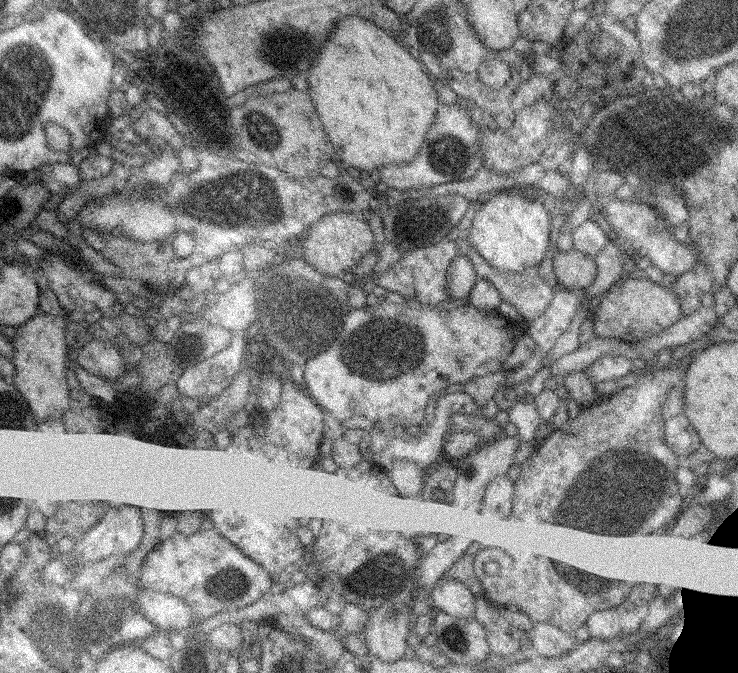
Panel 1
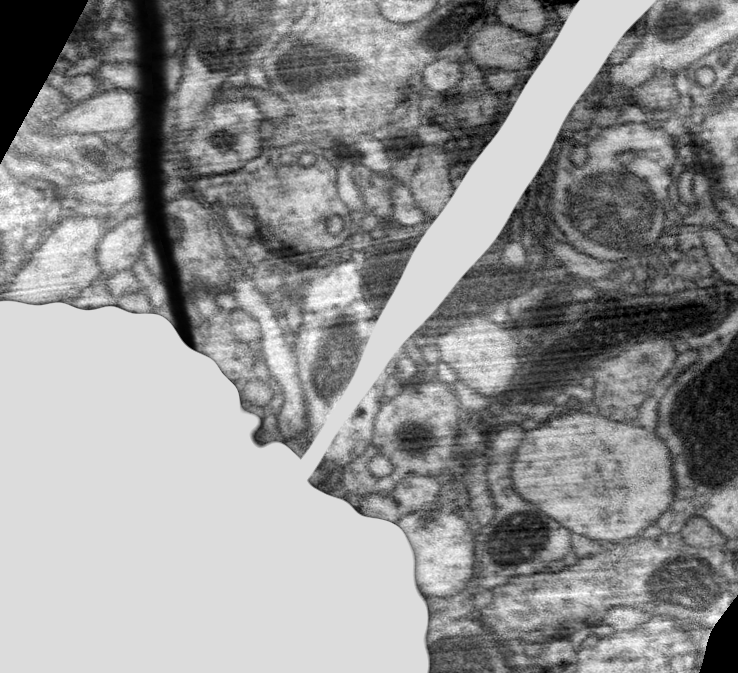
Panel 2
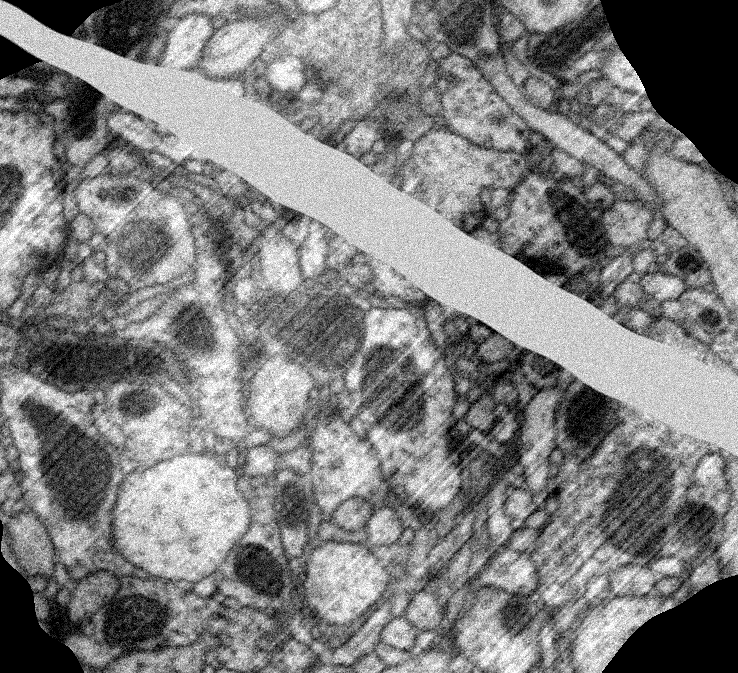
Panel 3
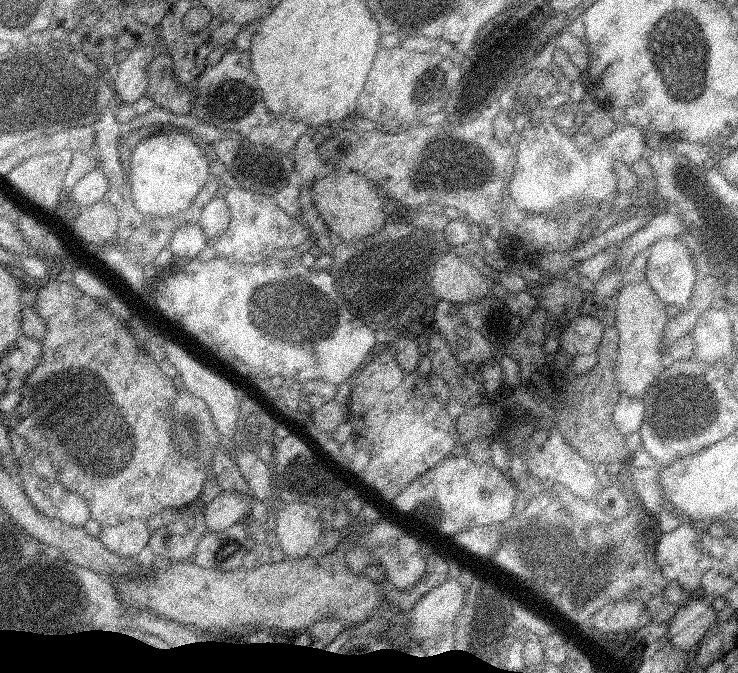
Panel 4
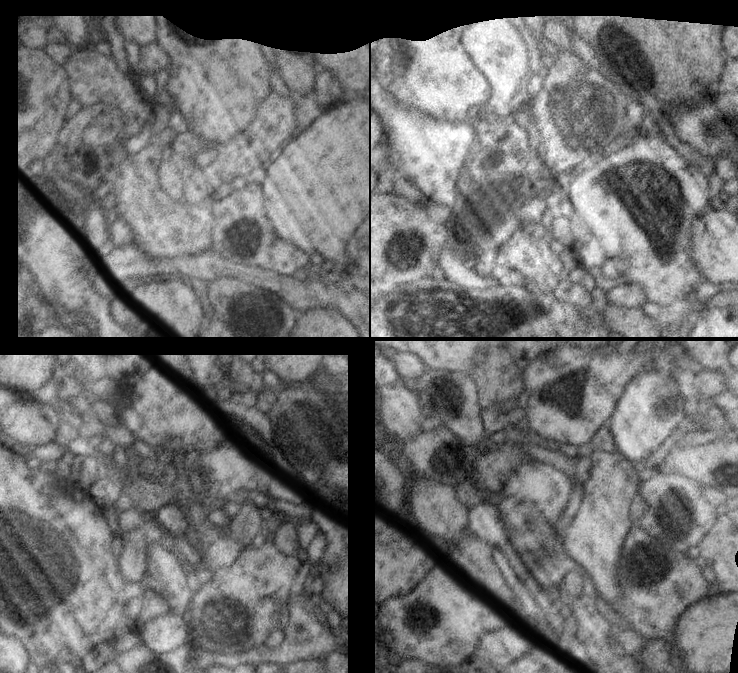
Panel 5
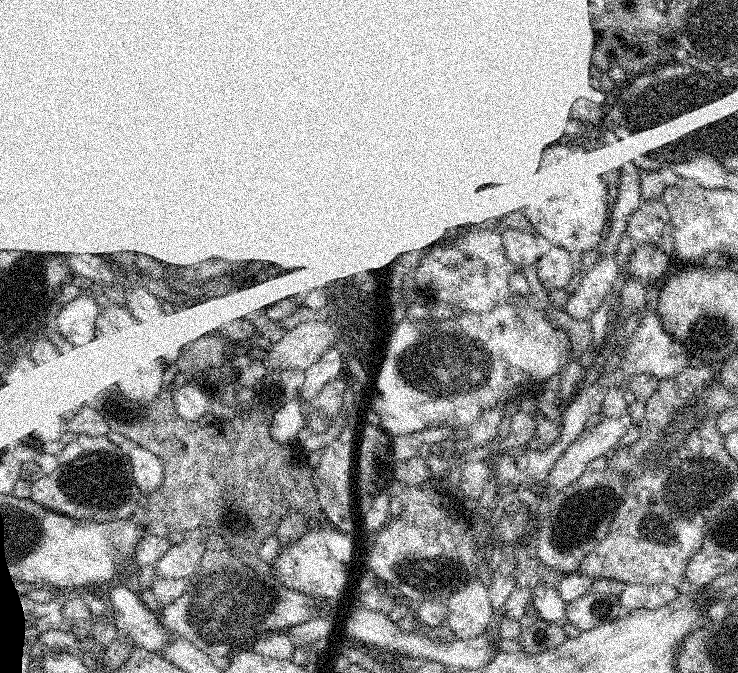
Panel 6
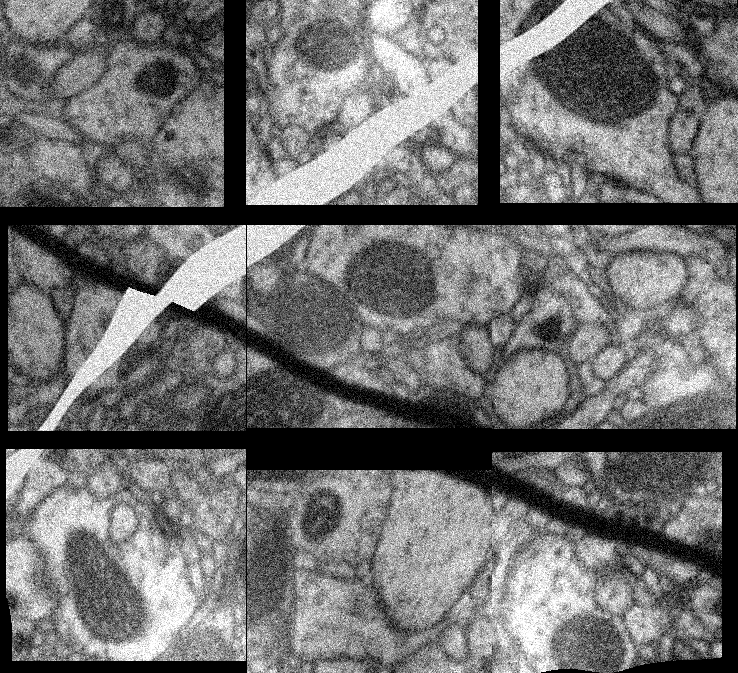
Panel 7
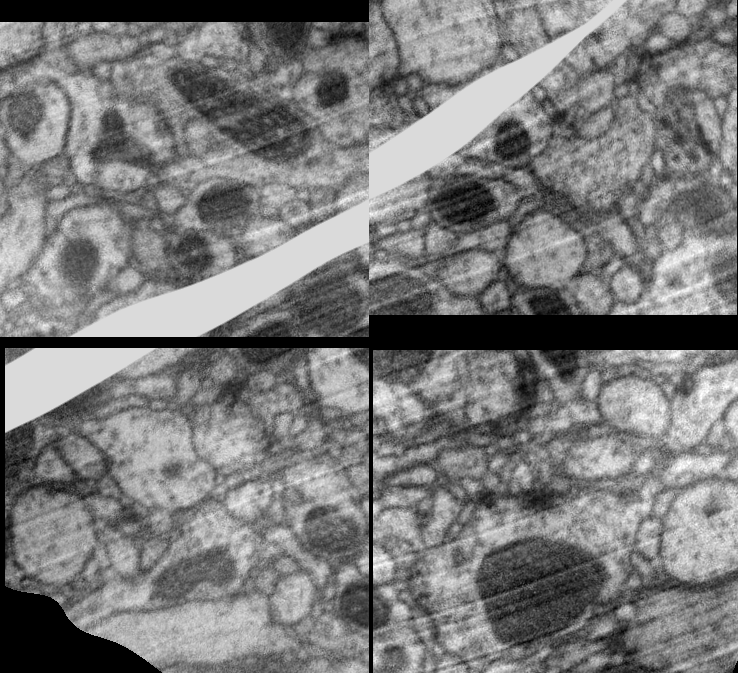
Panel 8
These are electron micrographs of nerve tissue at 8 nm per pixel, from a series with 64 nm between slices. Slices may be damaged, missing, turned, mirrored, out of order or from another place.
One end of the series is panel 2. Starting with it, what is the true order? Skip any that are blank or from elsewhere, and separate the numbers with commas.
2, 6, 3, 4, 1, 7, 5, 8

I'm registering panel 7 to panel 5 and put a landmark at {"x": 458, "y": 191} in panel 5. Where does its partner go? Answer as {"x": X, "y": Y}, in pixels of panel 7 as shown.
{"x": 294, "y": 588}

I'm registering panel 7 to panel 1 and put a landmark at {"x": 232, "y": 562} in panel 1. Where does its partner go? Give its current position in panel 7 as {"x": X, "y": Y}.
{"x": 166, "y": 100}

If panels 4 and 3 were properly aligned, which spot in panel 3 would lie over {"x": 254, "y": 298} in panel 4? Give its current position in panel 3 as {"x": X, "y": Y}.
{"x": 399, "y": 431}

